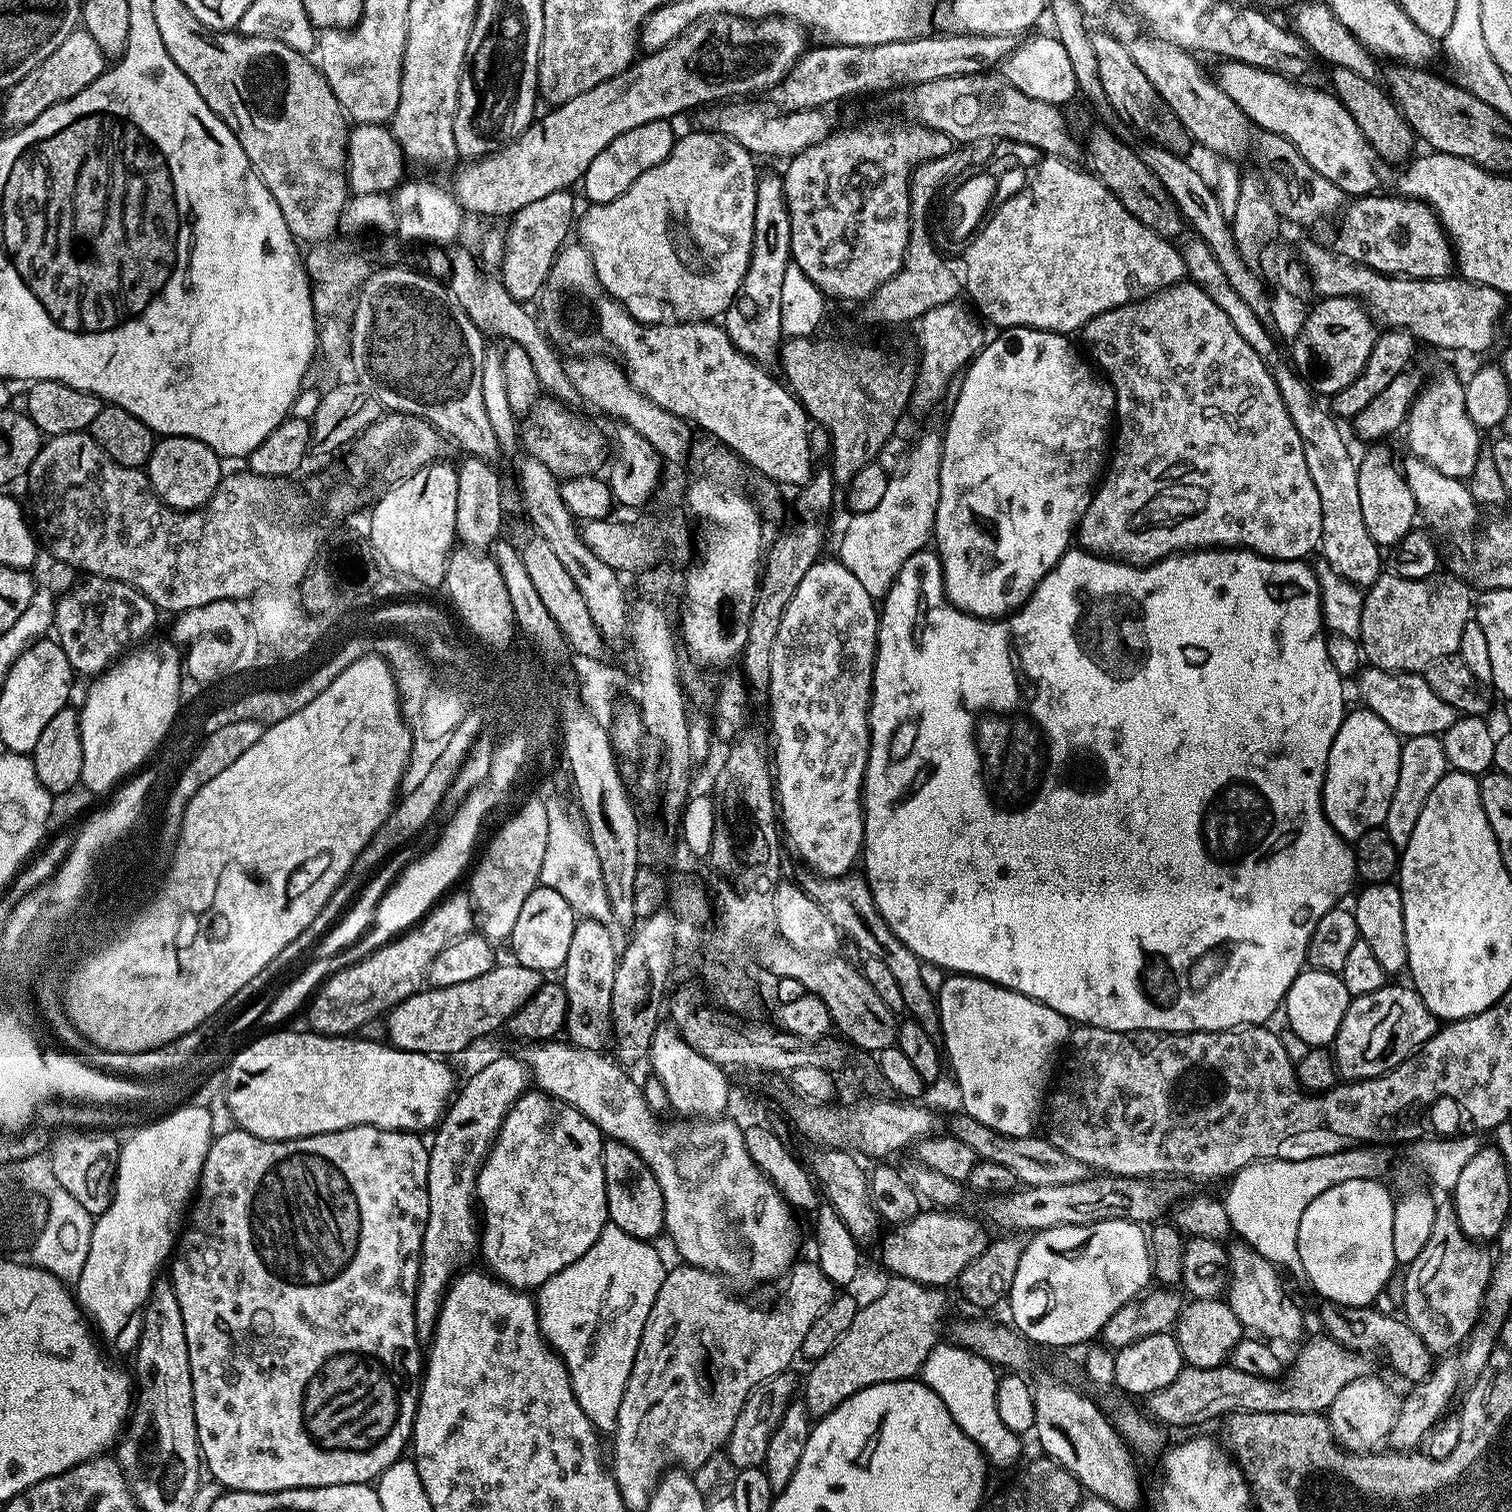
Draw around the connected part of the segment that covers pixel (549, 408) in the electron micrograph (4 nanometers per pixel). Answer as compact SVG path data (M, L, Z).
M541 399L527 413L526 422L522 424L522 448L527 455L534 457L546 470L558 478L590 476L599 473L605 467L610 456L610 444L588 420L583 420L571 407L559 400Z

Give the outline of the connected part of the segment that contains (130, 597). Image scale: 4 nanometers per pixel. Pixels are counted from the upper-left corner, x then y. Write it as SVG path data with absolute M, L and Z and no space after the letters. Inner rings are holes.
M85 575L57 599L54 636L66 650L73 673L96 678L133 646L151 637L148 635L156 624L156 616L156 604L134 586L114 578Z

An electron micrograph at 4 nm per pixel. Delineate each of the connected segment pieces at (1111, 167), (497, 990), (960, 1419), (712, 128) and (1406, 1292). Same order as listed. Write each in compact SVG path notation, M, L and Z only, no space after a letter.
M1104 127L1095 128L1088 136L1087 167L1116 195L1118 202L1122 202L1122 206L1126 206L1126 210L1130 210L1130 214L1142 222L1142 226L1154 230L1159 236L1176 238L1182 227L1182 219L1162 182L1138 158L1135 147L1118 142Z
M500 962L470 982L458 982L458 986L445 988L425 987L400 1004L395 1004L387 1013L387 1043L407 1052L451 1057L451 1052L462 1051L479 1036L488 1036L495 1028L503 1029L509 1017L540 989L541 983L542 973L538 970L530 970L515 962Z
M941 1342L926 1358L922 1369L923 1383L927 1384L938 1398L950 1410L954 1422L958 1422L960 1429L979 1444L986 1453L989 1465L997 1464L1000 1468L1008 1468L1016 1460L1020 1452L1018 1436L1001 1427L996 1416L996 1384L997 1369L986 1358L959 1347L951 1342Z
M717 102L695 113L695 127L702 132L718 132L738 142L753 157L784 156L791 158L832 135L834 125L824 108L807 108L801 112L777 110L771 103Z
M1438 1214L1430 1239L1422 1246L1422 1254L1407 1265L1405 1272L1408 1273L1402 1279L1402 1316L1433 1354L1448 1354L1459 1349L1481 1319L1494 1256L1491 1251L1483 1252L1480 1248L1483 1247L1479 1243L1462 1234L1455 1222L1448 1222L1444 1228L1444 1216Z

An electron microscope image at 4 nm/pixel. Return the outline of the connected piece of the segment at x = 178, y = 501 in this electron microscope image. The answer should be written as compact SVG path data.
M166 436L157 439L146 465L148 480L165 504L172 508L191 510L202 508L211 500L220 485L221 457L206 442L185 436Z

